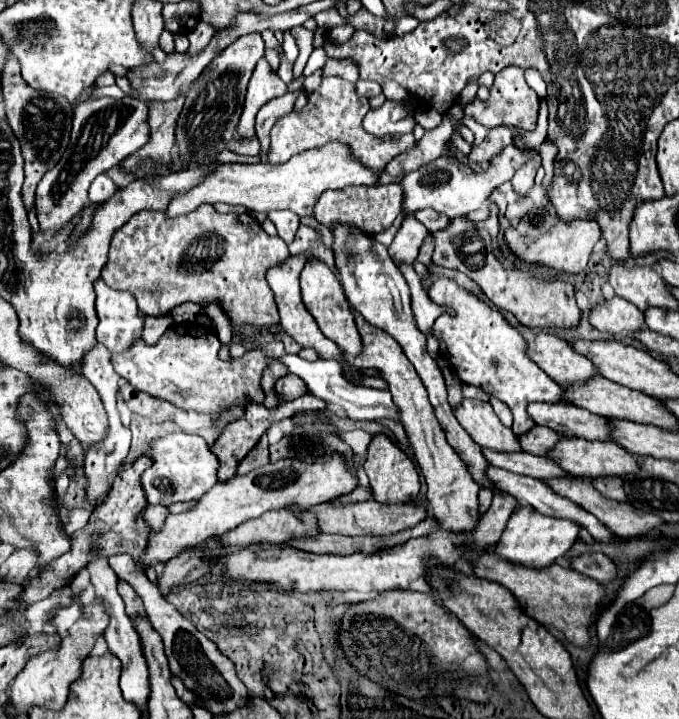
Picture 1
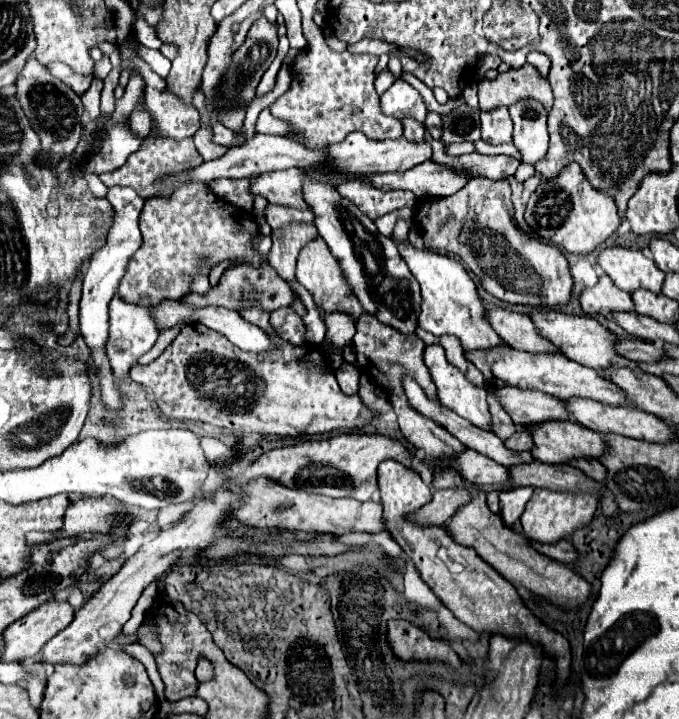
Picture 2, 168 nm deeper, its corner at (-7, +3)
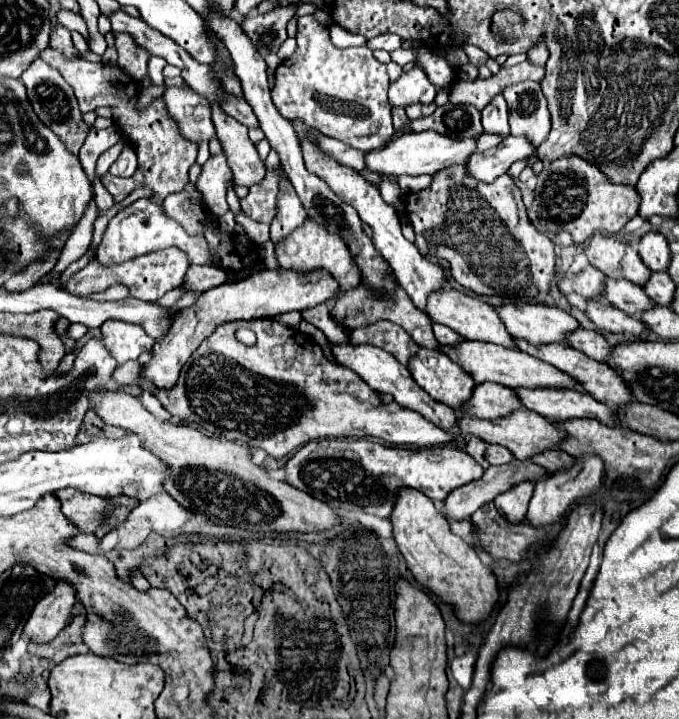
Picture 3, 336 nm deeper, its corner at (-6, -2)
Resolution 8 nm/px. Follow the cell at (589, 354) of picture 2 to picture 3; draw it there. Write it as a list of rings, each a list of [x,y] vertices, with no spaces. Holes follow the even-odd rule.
[[[505,303],[493,307],[507,331],[533,345],[565,343],[565,333],[579,327],[579,323],[565,311],[543,303]]]

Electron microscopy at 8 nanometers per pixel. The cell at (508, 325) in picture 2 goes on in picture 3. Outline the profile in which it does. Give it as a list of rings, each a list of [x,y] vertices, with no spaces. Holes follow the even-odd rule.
[[[447,287],[447,289],[439,289],[439,291],[431,293],[429,299],[427,299],[427,311],[425,313],[429,315],[431,321],[453,329],[455,333],[459,333],[465,339],[477,339],[477,341],[487,341],[487,343],[495,343],[495,345],[517,349],[515,343],[513,343],[513,337],[503,327],[503,323],[497,317],[495,309],[491,305],[479,301],[477,297],[465,295],[465,293],[457,291],[457,289]]]

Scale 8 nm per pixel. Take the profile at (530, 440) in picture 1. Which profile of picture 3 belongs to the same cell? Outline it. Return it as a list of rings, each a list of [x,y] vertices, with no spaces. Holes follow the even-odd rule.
[[[489,445],[487,451],[485,451],[485,459],[489,461],[489,465],[503,465],[503,463],[509,463],[513,459],[513,455],[507,447]]]

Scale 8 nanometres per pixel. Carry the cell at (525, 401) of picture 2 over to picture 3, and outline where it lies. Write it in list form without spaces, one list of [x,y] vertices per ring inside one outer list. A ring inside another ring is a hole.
[[[479,383],[475,385],[471,397],[459,407],[461,413],[469,413],[479,419],[503,417],[521,409],[521,403],[513,389],[499,383]]]

